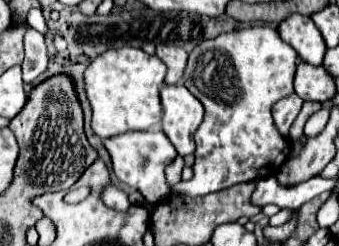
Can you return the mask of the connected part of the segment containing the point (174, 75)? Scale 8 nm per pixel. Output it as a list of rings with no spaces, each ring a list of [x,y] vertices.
[[[159,45],[157,47],[157,57],[167,65],[167,75],[165,83],[175,85],[181,81],[185,65],[187,65],[187,53],[181,47],[169,47],[169,45]]]

